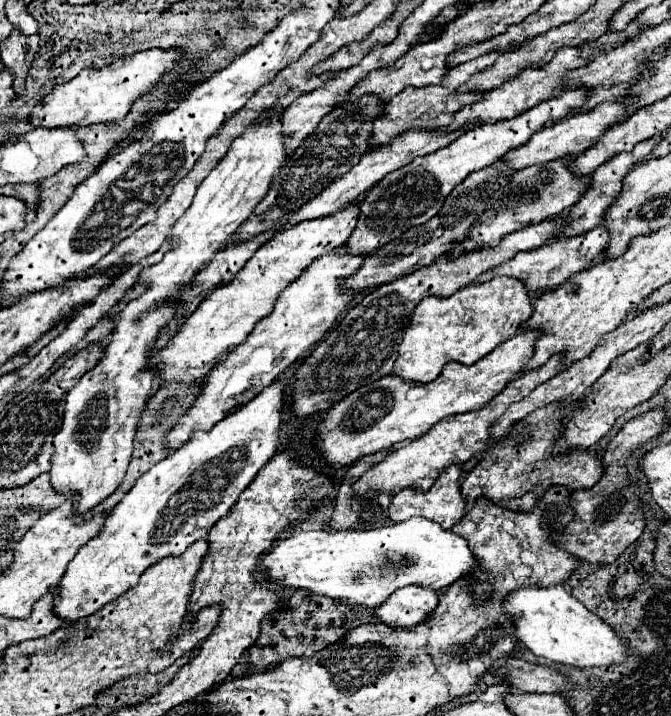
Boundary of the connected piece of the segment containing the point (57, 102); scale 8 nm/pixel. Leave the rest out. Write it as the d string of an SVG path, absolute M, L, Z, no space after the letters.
M150 49L128 57L122 57L102 69L82 69L74 79L54 85L54 89L30 111L28 121L34 127L58 129L58 127L88 127L94 123L108 123L124 119L132 103L148 93L164 75L172 69L176 59L182 59L182 51Z

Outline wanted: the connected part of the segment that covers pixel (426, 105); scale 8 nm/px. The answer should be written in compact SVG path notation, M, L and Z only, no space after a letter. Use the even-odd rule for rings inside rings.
M492 51L490 55L482 55L474 61L468 61L468 63L462 63L454 69L450 69L446 73L446 79L442 79L442 83L436 83L436 85L430 85L430 87L406 87L402 93L394 95L394 99L390 99L386 105L384 105L384 111L378 115L378 119L374 121L372 129L374 129L374 135L370 137L370 149L376 149L376 147L384 147L384 145L390 145L398 135L410 131L412 127L417 128L439 128L445 129L452 123L454 119L454 111L458 111L460 107L464 107L466 103L470 101L476 101L476 97L480 97L482 93L466 93L466 95L458 95L456 89L470 79L470 75L474 73L480 73L486 65L492 65L496 61L500 53L498 51Z

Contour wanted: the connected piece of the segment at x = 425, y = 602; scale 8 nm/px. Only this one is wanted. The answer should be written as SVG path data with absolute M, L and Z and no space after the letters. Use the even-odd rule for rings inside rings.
M404 587L394 591L374 609L376 617L390 627L410 627L422 623L438 605L438 593L422 587Z

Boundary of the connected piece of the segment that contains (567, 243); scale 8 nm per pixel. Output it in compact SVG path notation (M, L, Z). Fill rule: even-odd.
M604 225L588 231L588 233L582 233L578 237L570 237L570 239L558 239L558 241L552 241L552 243L544 243L540 249L532 249L532 251L522 251L518 253L516 257L512 257L510 261L482 273L478 277L478 283L486 283L490 281L492 277L498 277L498 275L506 275L506 277L514 277L514 279L520 279L528 291L540 291L540 289L554 289L558 285L562 285L570 275L578 273L578 271L584 271L586 267L592 265L594 259L598 259L604 249L606 249L606 243L608 243L608 231Z

